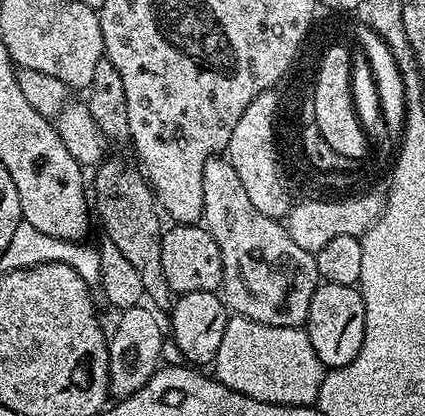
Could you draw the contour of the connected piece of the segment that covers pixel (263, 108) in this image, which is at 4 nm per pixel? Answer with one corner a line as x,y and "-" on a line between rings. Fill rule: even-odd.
270,94
262,98
256,96
256,100
252,100
248,108
244,108
244,116
240,116
236,128
232,128
228,161
236,168
236,176
240,176
240,184
244,184
244,192
248,192
248,200
252,200
252,204
260,208
264,216
282,220
290,213
292,198
286,195
287,183
277,176
276,164
273,161
269,130
273,110
274,98
271,98

